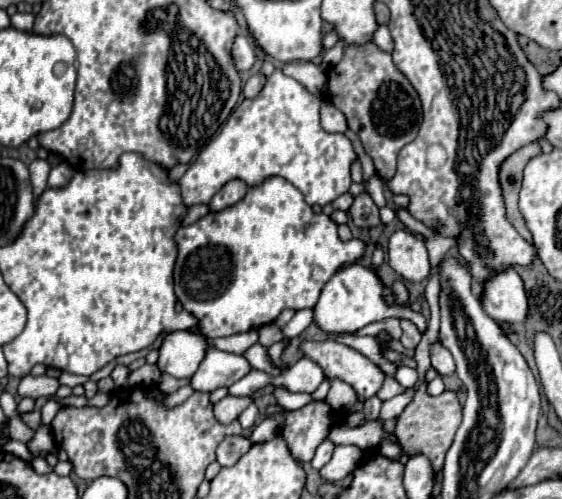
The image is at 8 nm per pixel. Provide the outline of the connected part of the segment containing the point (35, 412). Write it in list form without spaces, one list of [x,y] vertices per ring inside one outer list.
[[[40,397],[40,399],[36,399],[36,405],[34,405],[34,409],[32,409],[32,411],[28,411],[28,413],[20,413],[22,421],[24,421],[28,427],[32,427],[32,429],[38,429],[38,427],[42,425],[40,409],[42,409],[42,405],[44,405],[44,403],[46,403],[46,397]]]

